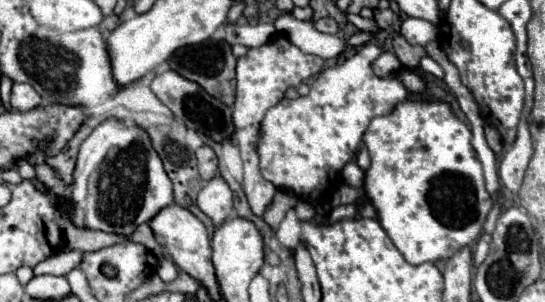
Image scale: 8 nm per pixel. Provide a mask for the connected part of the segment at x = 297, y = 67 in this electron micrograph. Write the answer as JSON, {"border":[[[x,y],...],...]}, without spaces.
{"border":[[[276,32],[266,44],[258,46],[258,48],[248,48],[248,52],[244,56],[238,58],[236,64],[236,102],[232,106],[232,122],[234,122],[234,140],[240,146],[242,152],[242,160],[244,160],[244,192],[246,198],[254,210],[254,214],[262,216],[266,204],[274,198],[276,188],[274,184],[268,184],[262,176],[260,176],[260,168],[258,168],[258,136],[260,136],[260,122],[266,114],[268,108],[276,106],[282,98],[284,92],[294,86],[298,88],[304,80],[316,76],[322,72],[324,60],[320,56],[312,56],[312,54],[304,54],[300,52],[298,46],[294,46],[286,34]]]}

